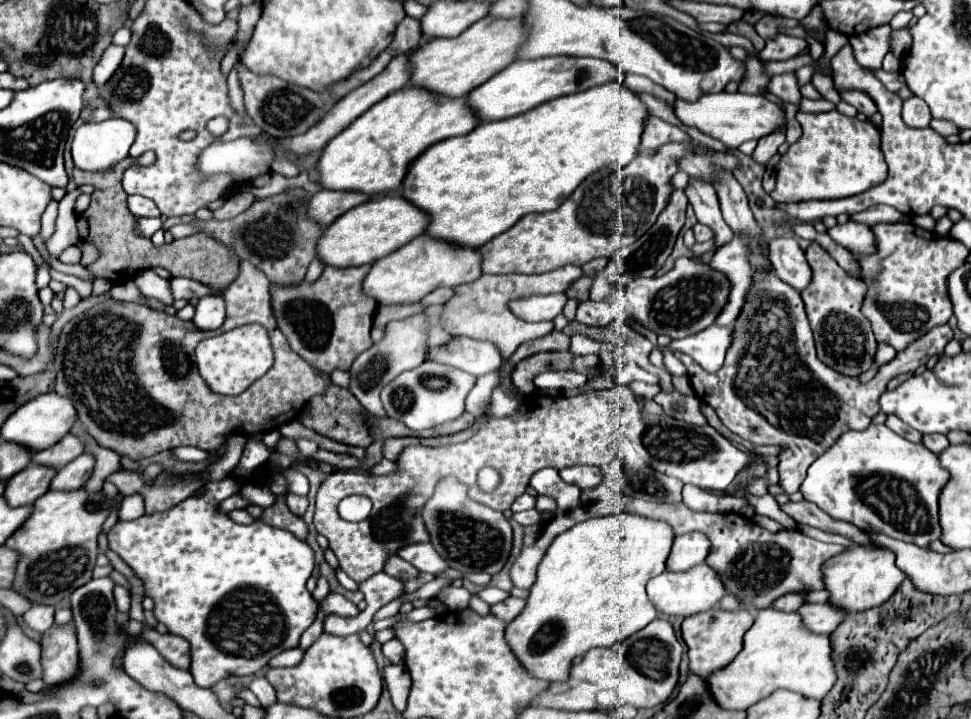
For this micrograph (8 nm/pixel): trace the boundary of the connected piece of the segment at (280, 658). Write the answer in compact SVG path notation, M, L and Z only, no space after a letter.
M289 649L273 657L273 661L269 661L269 667L295 667L301 659L303 659L301 649Z

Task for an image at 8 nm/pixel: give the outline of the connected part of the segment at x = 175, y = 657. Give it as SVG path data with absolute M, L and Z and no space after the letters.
M145 625L145 629L141 631L141 637L147 639L151 645L155 645L159 649L159 653L171 663L177 665L181 669L189 669L189 643L181 637L175 635L159 635L155 629L151 629L149 625Z

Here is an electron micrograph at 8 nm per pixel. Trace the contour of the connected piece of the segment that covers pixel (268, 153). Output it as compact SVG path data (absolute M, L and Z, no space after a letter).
M237 139L229 143L215 141L205 153L201 153L197 169L203 175L229 173L235 175L235 183L247 183L263 173L271 171L273 147L265 141Z

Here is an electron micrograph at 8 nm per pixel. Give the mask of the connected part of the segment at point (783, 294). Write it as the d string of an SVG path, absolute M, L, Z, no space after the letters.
M769 271L757 277L737 325L751 325L751 331L737 331L725 365L717 373L707 373L685 353L675 353L675 357L687 367L695 397L711 405L729 431L753 445L783 447L779 455L779 485L787 493L799 491L809 465L833 445L839 433L849 429L861 431L871 423L879 413L879 397L889 379L915 371L935 353L941 355L943 347L953 339L949 325L935 327L897 353L891 363L879 367L875 379L859 383L855 377L845 377L817 359L801 295Z

